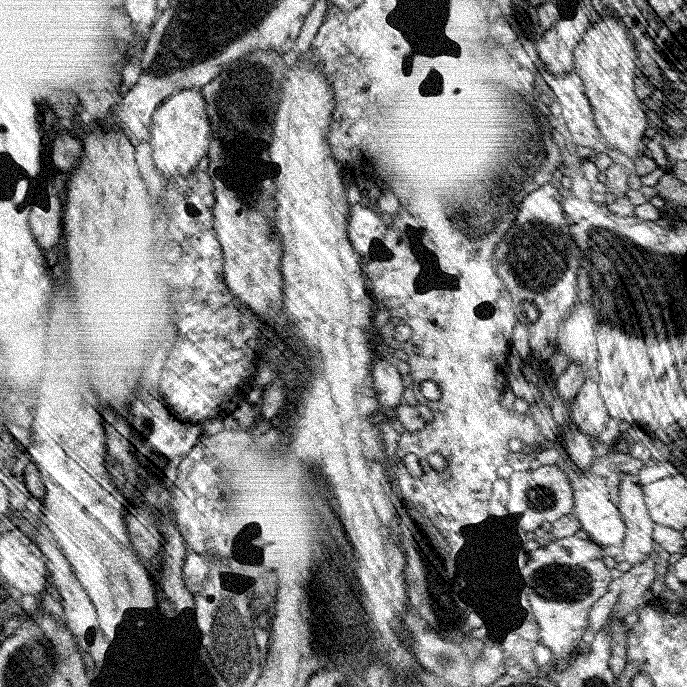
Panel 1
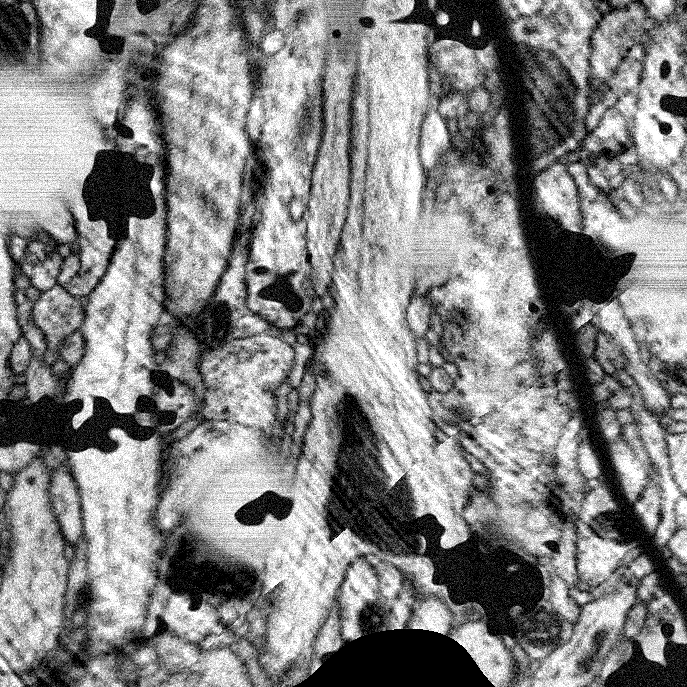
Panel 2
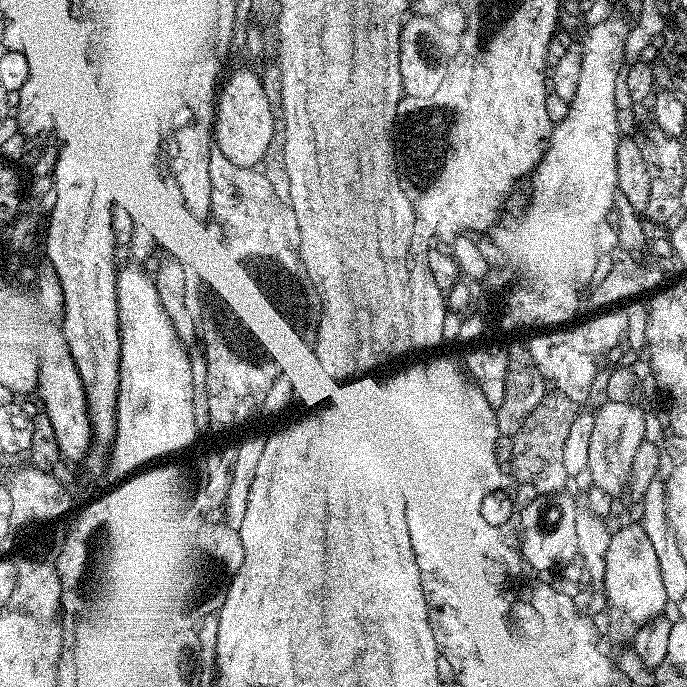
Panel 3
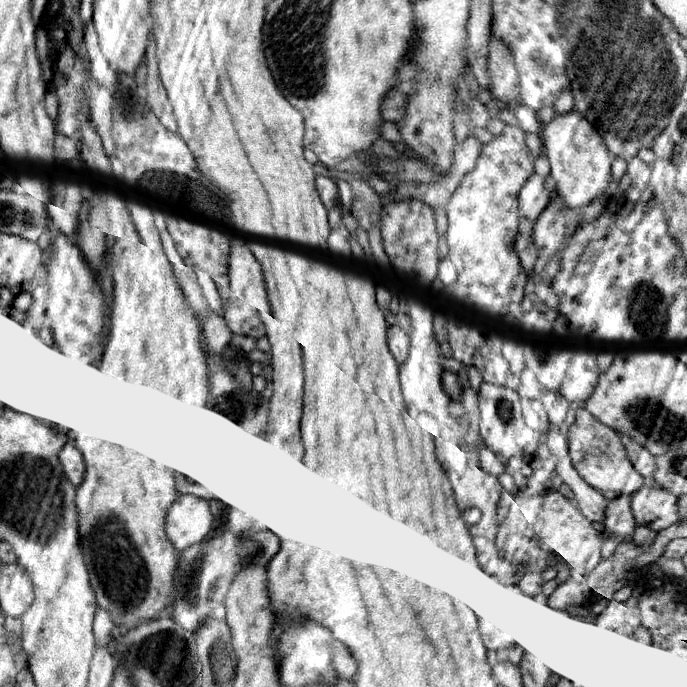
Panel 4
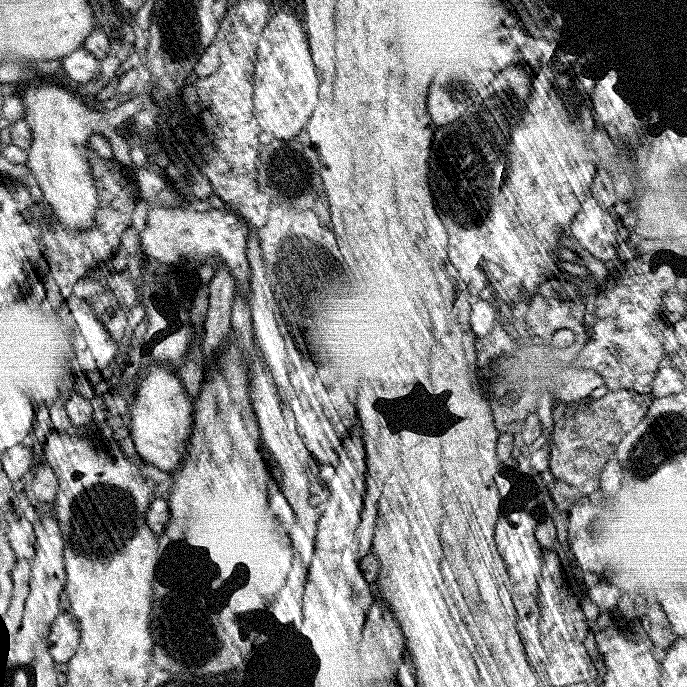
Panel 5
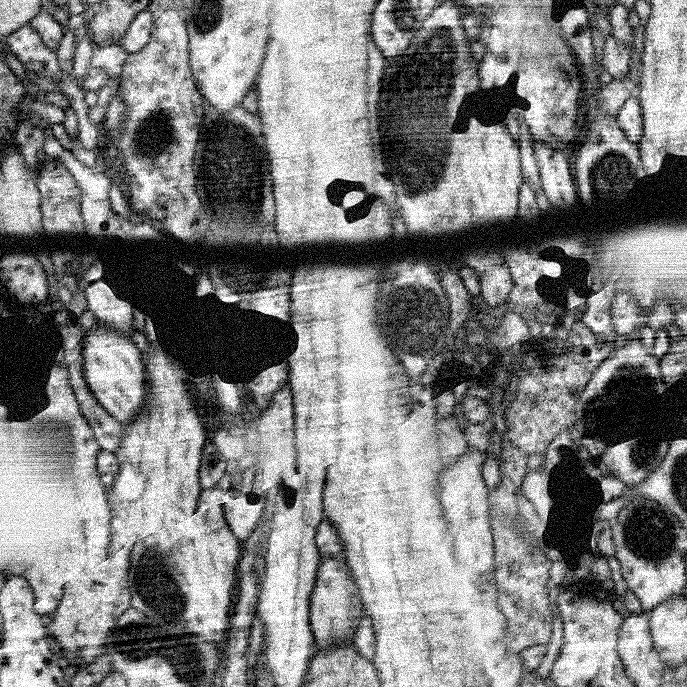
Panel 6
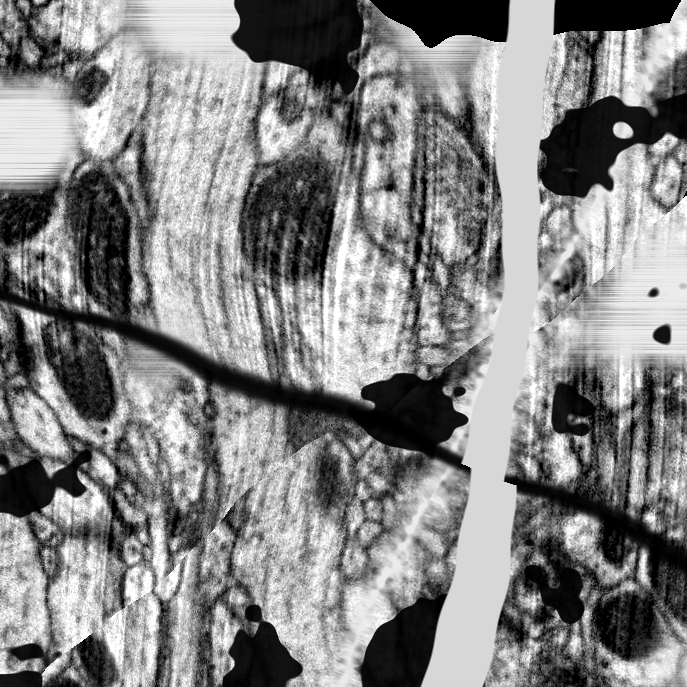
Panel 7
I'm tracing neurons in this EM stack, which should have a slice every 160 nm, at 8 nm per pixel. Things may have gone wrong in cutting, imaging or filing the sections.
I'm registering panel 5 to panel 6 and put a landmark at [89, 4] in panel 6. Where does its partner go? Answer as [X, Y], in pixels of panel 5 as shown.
[147, 33]

